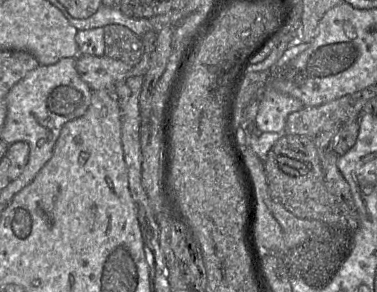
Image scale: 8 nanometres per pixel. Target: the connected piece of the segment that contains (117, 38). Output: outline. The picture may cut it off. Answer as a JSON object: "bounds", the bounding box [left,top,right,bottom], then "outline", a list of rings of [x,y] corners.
{"bounds":[104,24,143,66],"outline":[[[110,24],[104,29],[104,55],[120,60],[129,66],[136,65],[143,54],[141,37],[123,25]]]}

